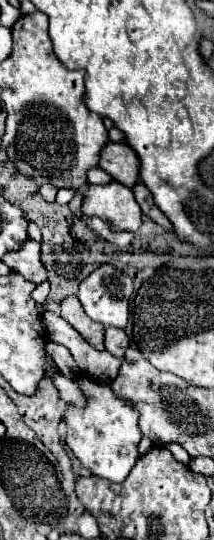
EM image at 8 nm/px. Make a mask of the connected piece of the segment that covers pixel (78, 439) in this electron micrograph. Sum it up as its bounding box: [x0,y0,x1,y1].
[66,375,142,483]

